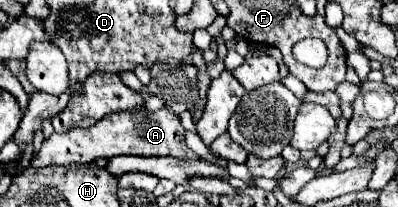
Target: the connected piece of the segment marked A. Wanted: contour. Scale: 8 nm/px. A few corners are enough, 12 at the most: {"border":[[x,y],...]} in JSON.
{"border":[[170,108],[52,134],[32,168],[110,156],[198,158]]}

